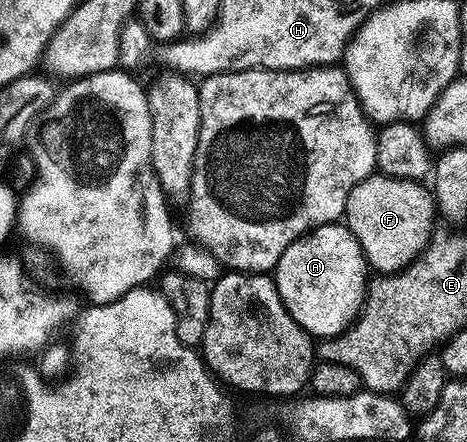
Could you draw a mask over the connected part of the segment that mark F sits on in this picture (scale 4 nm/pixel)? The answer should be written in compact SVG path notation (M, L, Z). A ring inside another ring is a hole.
M382 174L366 176L353 190L349 190L349 198L343 211L345 223L357 238L363 256L372 269L379 274L396 274L410 267L431 241L431 233L436 231L437 209L432 189L418 180L402 180Z

